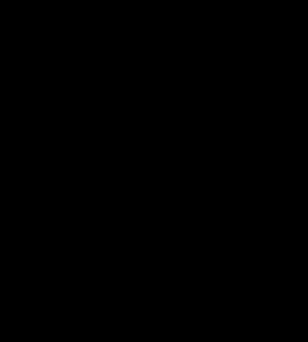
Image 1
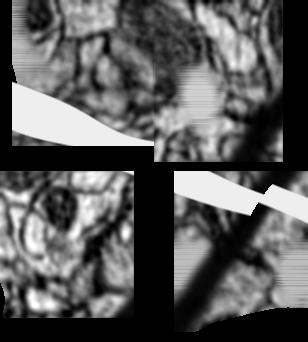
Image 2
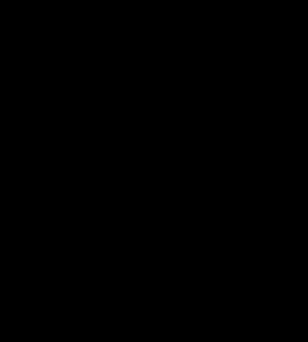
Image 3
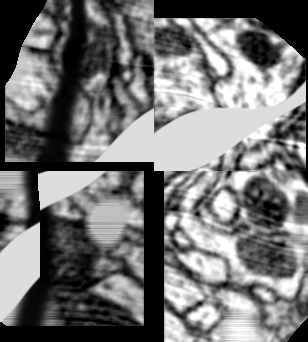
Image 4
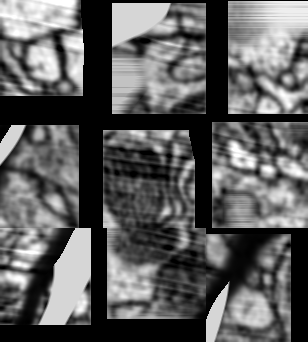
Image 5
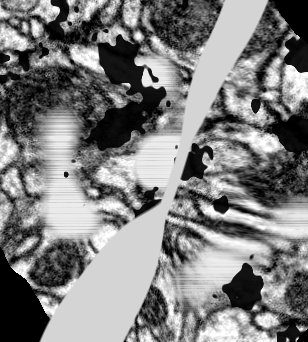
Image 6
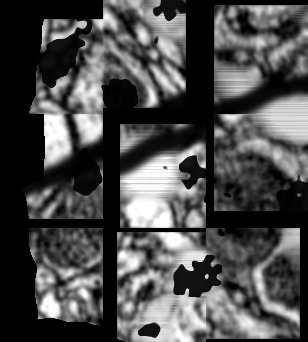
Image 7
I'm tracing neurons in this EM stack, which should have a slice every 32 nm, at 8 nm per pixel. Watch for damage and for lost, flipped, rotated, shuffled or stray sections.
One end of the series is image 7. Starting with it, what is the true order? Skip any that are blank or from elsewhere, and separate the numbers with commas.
7, 5, 2, 6, 4

